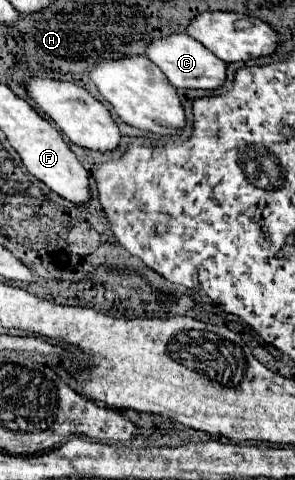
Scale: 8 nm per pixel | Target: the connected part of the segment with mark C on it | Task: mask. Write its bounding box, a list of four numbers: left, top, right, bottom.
[147,34,227,90]

